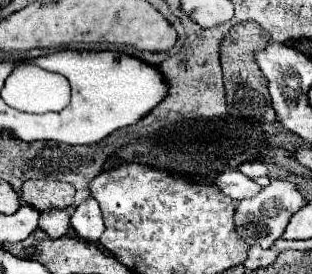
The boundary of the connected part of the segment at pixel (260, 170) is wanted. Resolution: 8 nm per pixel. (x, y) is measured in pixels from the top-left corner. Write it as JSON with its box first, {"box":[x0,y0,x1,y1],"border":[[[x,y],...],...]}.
{"box":[237,159,267,179],"border":[[[259,159],[249,161],[249,163],[241,163],[237,169],[241,173],[245,173],[247,177],[251,177],[251,179],[259,179],[259,177],[265,177],[267,175],[267,165],[263,161],[259,161]]]}

